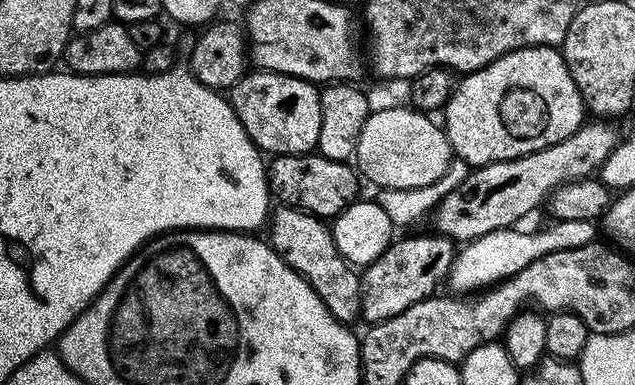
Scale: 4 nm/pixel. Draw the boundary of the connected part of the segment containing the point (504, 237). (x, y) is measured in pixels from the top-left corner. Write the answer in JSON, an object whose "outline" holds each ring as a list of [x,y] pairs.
{"outline":[[[562,220],[550,223],[550,226],[540,230],[539,233],[520,232],[520,229],[516,227],[488,232],[480,239],[467,242],[455,254],[453,267],[446,280],[447,286],[450,285],[449,290],[454,293],[476,293],[485,290],[519,273],[528,264],[546,254],[551,254],[552,251],[572,250],[574,247],[590,245],[591,242],[597,240],[596,231],[598,232],[598,227],[593,221]]]}

